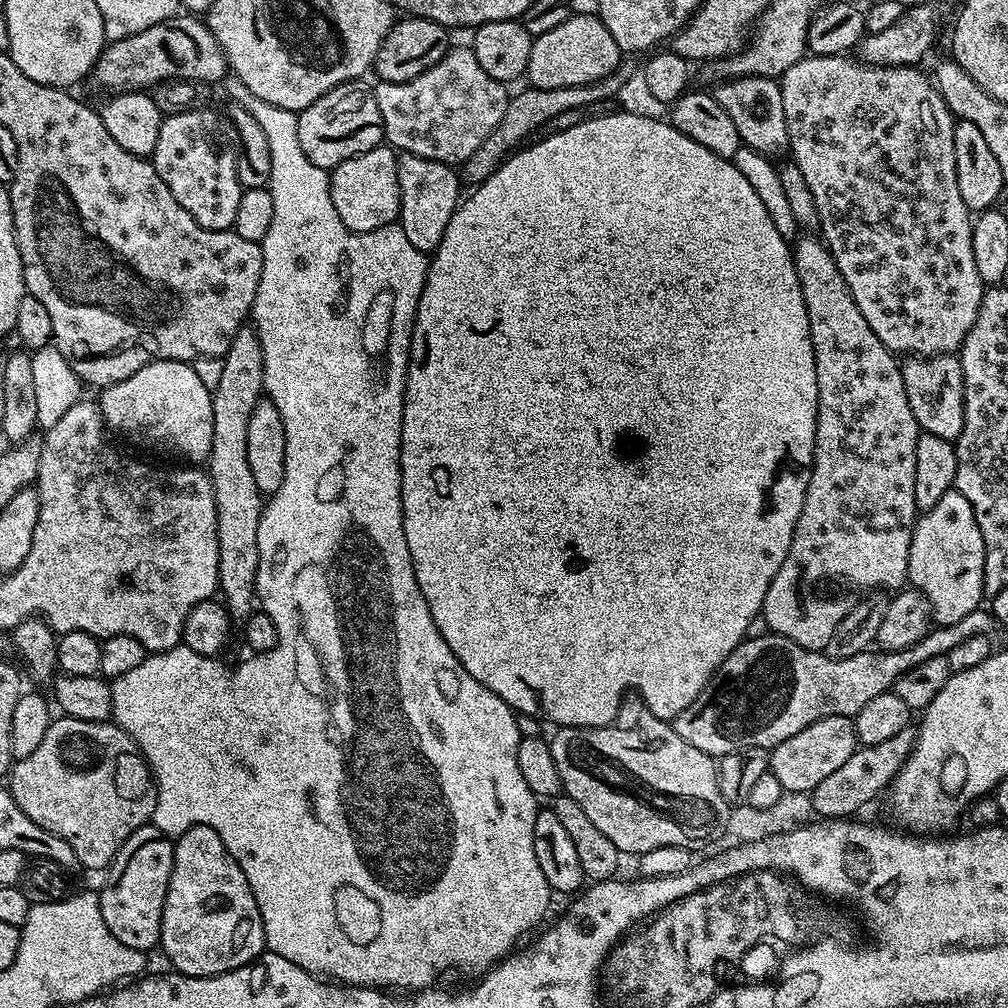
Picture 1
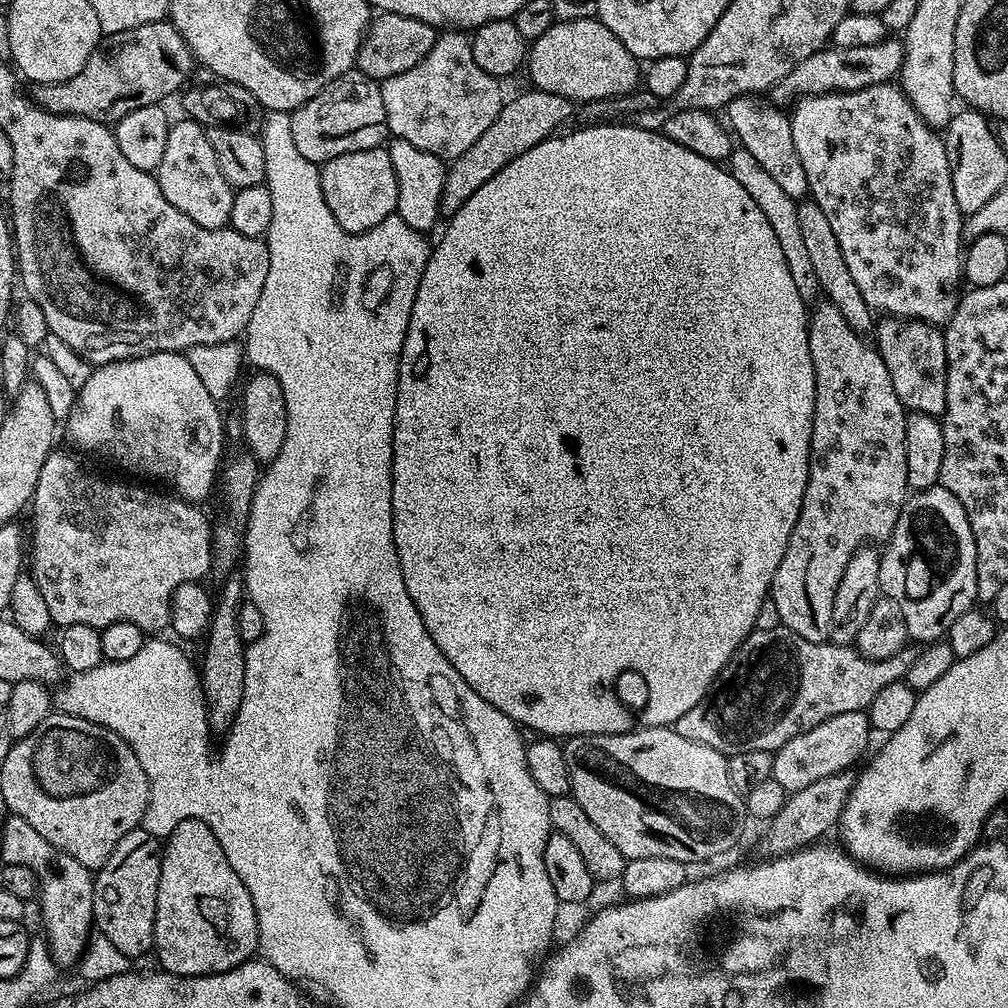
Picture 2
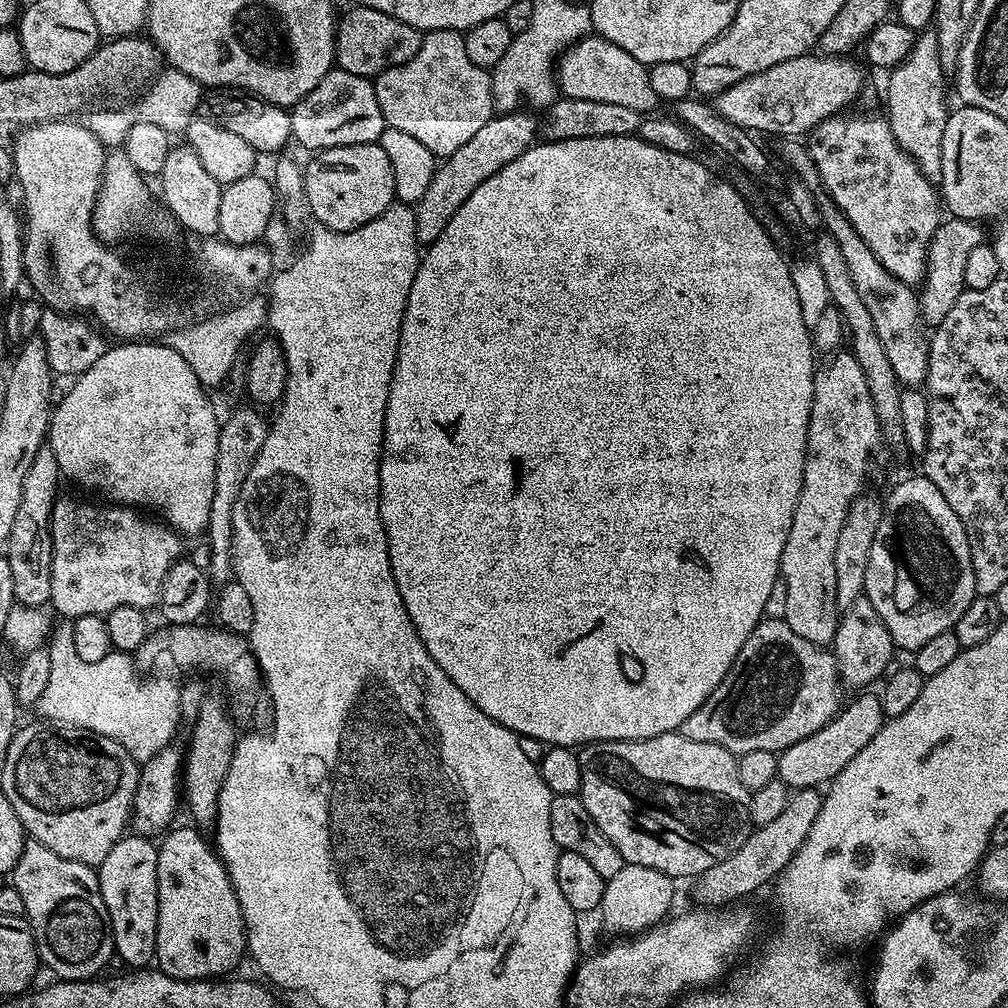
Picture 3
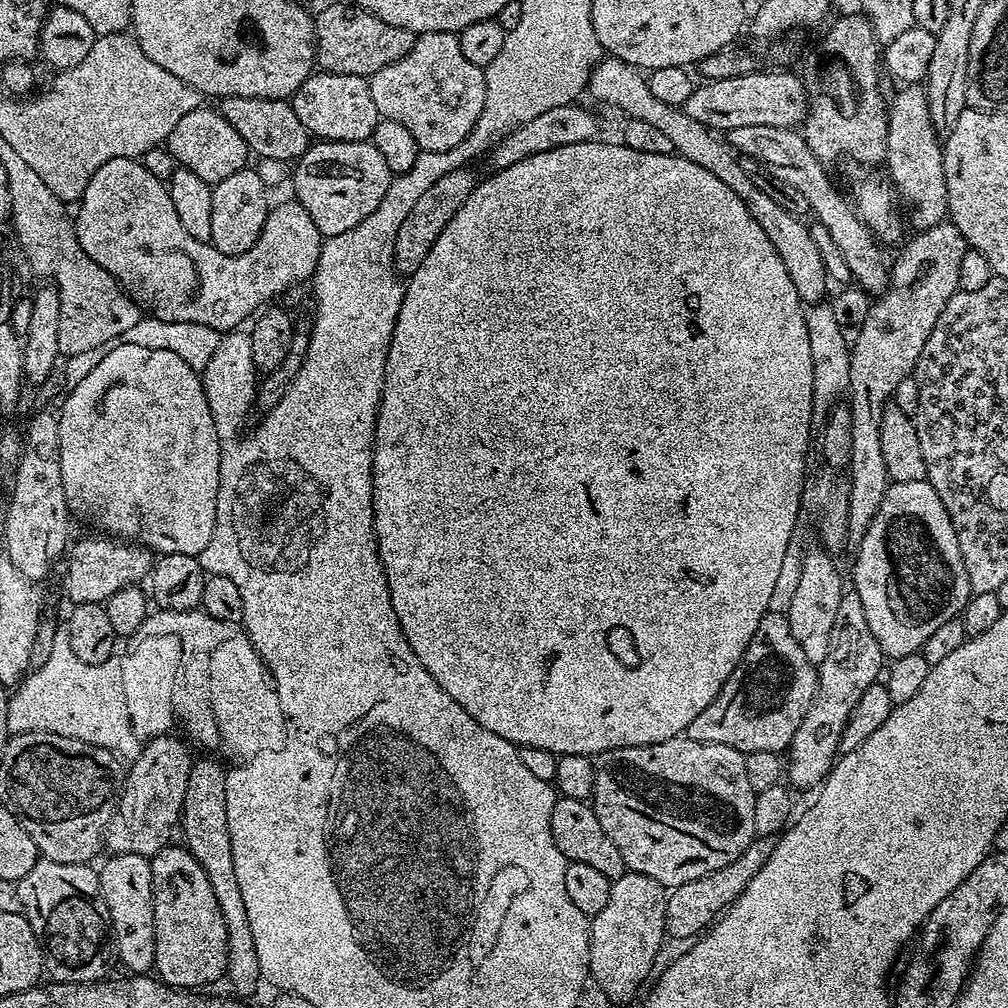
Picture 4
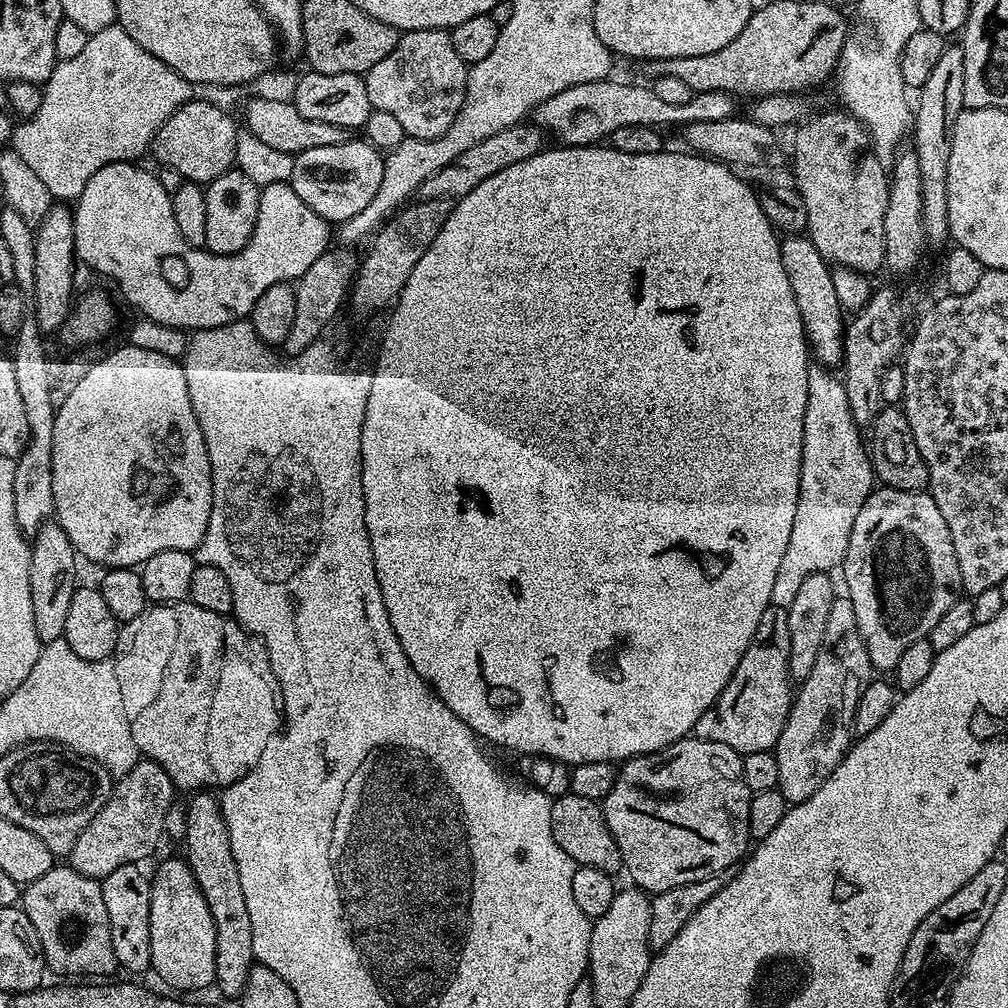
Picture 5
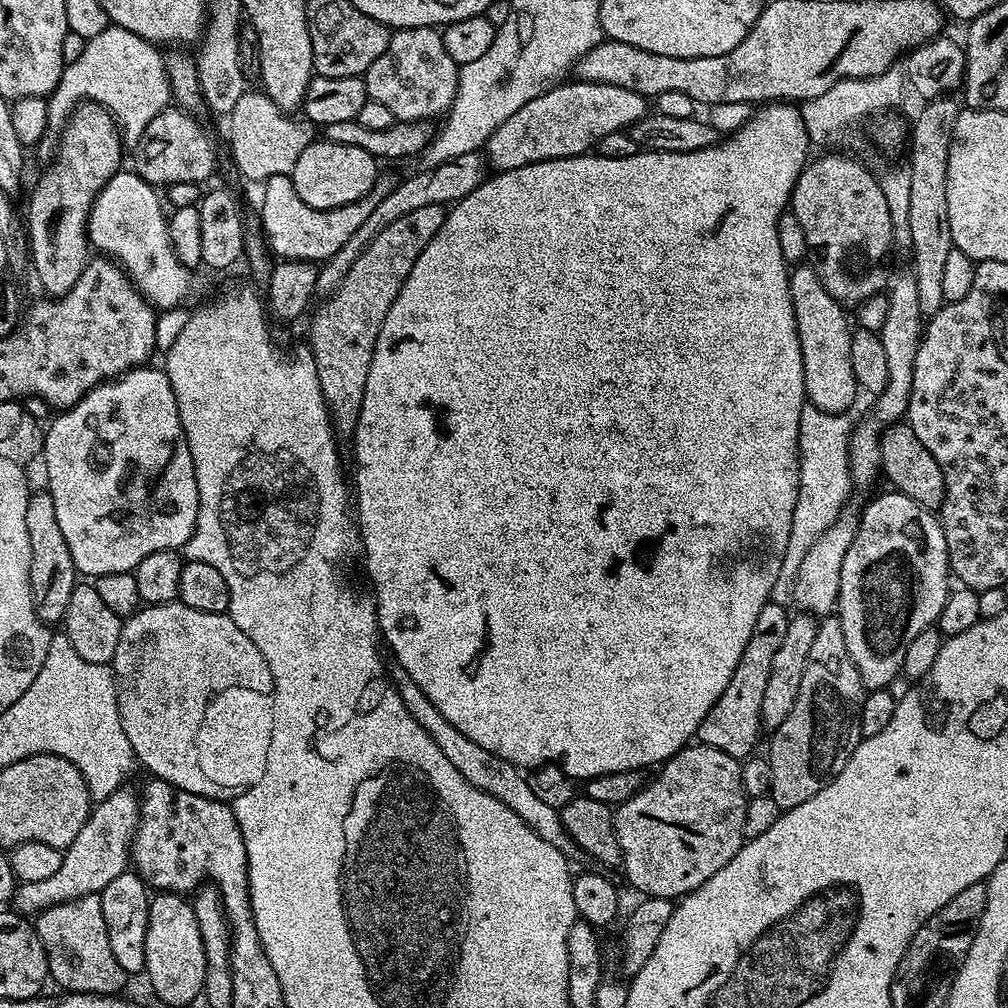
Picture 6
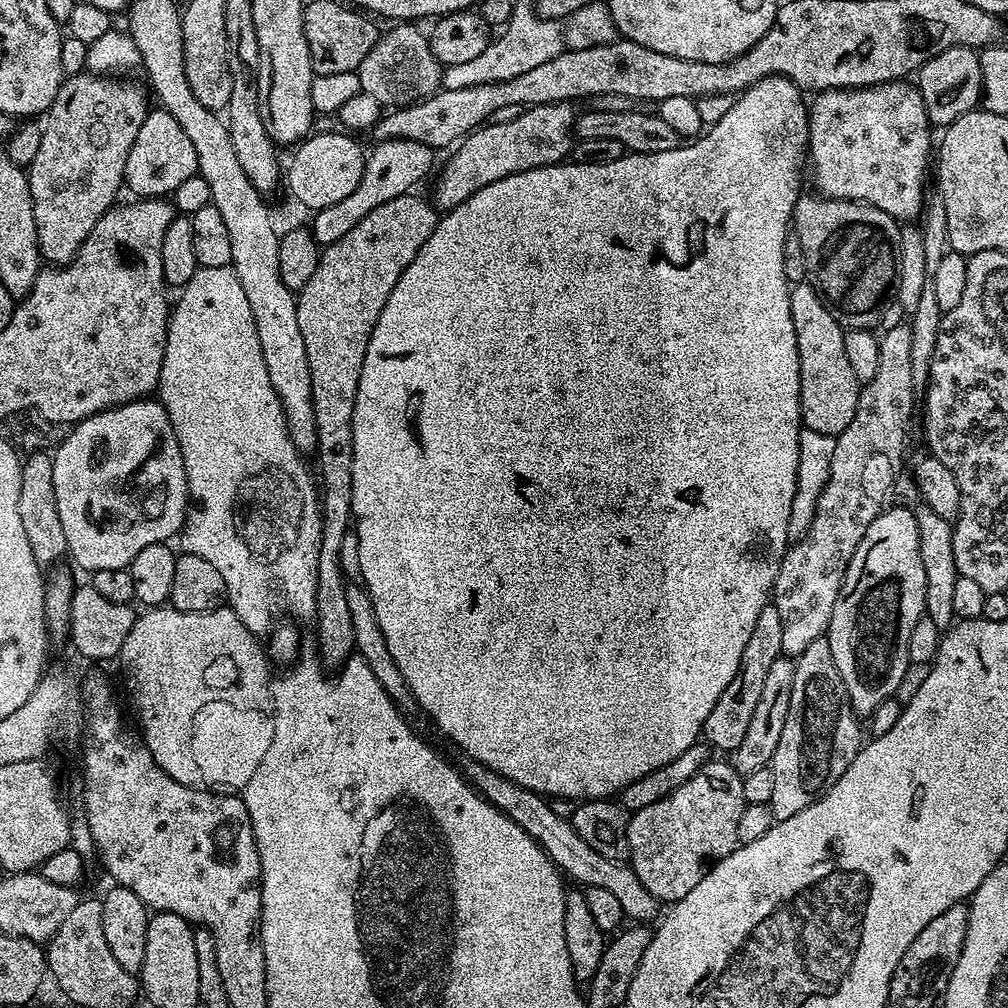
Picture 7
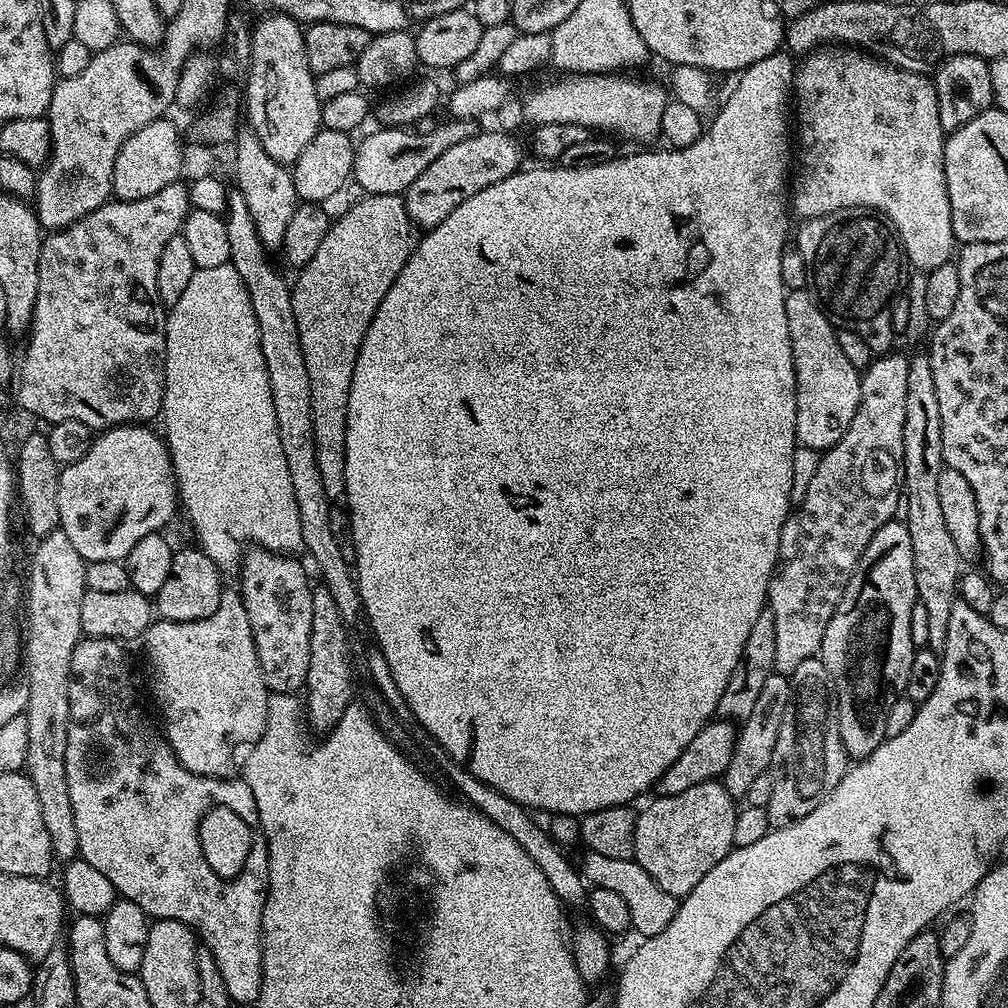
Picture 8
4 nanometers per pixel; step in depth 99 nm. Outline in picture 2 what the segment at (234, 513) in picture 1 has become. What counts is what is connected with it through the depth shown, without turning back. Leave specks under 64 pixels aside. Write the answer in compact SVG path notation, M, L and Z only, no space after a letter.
M232 574L220 588L220 596L215 597L212 611L212 622L206 632L208 645L204 648L204 665L199 665L200 687L204 689L203 707L206 709L208 727L213 733L227 733L231 728L238 710L242 706L244 679L246 678L246 662L244 661L245 643L238 634L238 610L245 603L246 589L243 579Z

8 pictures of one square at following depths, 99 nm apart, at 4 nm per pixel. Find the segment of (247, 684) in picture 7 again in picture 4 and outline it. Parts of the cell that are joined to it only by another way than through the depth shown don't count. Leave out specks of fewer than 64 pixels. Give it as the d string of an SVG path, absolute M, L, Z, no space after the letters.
M156 610L138 626L133 636L127 637L125 644L128 645L124 648L124 660L119 661L124 711L137 736L163 736L171 729L168 727L172 719L176 719L184 727L183 735L193 745L209 748L212 751L209 753L225 761L236 760L232 762L247 762L263 752L273 752L284 743L286 721L272 673L240 624L218 622L218 618L210 618L203 610Z

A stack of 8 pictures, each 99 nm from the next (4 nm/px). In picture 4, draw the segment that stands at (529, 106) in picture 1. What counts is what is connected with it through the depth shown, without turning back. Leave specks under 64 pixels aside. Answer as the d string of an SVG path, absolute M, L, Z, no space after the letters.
M467 167L450 168L443 174L437 175L432 181L432 185L418 198L418 203L414 205L414 210L406 214L406 222L402 222L401 228L398 229L398 238L394 242L394 254L396 255L396 270L401 277L407 278L412 275L418 266L422 266L422 261L426 254L430 254L430 246L438 242L438 234L446 230L446 225L454 214L462 207L462 202L470 198L470 194L476 189L478 176L468 172Z

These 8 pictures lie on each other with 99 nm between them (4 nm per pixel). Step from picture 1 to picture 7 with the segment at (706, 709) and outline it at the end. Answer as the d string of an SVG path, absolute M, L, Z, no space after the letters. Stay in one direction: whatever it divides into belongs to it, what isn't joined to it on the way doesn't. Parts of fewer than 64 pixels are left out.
M769 602L762 606L758 619L754 622L754 631L746 641L742 650L742 662L738 662L738 674L730 681L730 686L722 690L722 698L714 702L714 710L706 717L703 739L713 748L721 748L721 753L730 754L742 742L746 730L750 727L750 718L758 707L758 698L762 695L762 686L766 679L766 673L775 660L782 656L782 617L779 616L776 605Z

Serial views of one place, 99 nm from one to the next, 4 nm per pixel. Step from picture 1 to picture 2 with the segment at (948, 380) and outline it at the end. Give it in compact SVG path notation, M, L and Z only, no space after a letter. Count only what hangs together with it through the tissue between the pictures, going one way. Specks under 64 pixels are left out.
M884 318L875 325L874 347L880 351L882 362L886 362L886 370L890 370L890 382L894 386L894 394L904 404L908 412L921 412L940 418L946 406L946 342L944 333L939 327L919 322L909 322L899 318Z

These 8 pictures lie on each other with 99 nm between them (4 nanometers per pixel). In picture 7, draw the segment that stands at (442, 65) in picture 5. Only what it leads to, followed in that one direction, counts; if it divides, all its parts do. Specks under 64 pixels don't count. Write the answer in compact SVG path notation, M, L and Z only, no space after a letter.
M396 22L392 28L381 31L374 42L374 50L362 58L358 69L360 74L360 90L370 94L370 98L378 98L382 106L407 106L424 100L437 91L442 84L442 65L434 58L434 50L430 50L430 42L425 33L416 29L412 22Z

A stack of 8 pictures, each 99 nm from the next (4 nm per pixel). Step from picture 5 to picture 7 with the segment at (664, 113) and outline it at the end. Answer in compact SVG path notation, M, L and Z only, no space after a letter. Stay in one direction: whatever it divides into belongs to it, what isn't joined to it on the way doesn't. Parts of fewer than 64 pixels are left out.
M568 102L534 104L517 111L520 113L510 117L505 124L488 122L475 132L468 133L459 141L458 147L451 153L453 156L445 162L436 180L435 207L440 210L453 208L466 202L470 194L482 190L482 186L490 186L490 182L498 182L510 174L531 168L561 163L571 153L574 143L572 124L578 112L572 108L575 107Z

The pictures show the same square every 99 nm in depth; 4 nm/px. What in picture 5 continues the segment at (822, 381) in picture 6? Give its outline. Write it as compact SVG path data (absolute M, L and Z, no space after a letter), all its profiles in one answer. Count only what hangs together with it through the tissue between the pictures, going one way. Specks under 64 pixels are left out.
M792 234L780 240L780 253L782 254L782 266L786 266L786 278L790 278L790 290L794 290L800 317L804 323L804 335L807 336L810 352L821 365L839 365L844 359L844 334L846 331L846 312L841 308L834 283L831 278L833 269L827 260L818 254L814 242L804 234Z

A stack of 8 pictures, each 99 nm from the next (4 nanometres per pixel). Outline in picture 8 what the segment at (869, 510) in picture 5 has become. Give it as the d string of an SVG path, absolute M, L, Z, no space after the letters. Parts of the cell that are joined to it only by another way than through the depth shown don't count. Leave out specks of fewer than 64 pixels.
M902 522L884 524L870 538L820 643L818 658L836 683L840 733L849 757L869 756L886 739L884 727L893 700L901 699L912 672L910 614L918 603L914 554Z

